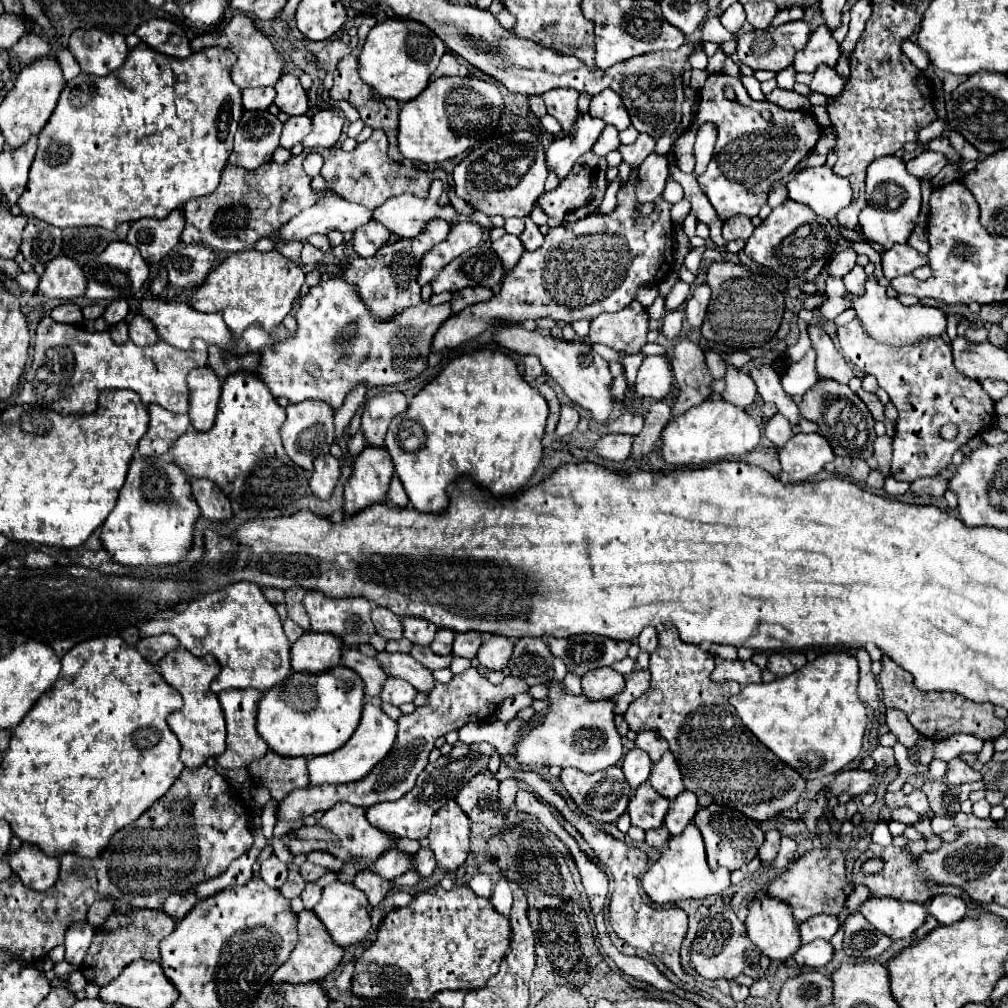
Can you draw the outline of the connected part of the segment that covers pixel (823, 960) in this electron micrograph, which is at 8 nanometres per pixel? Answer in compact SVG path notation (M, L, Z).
M813 940L811 944L803 944L799 952L795 954L795 962L799 966L809 966L809 968L823 968L825 964L831 962L835 954L835 948L827 940Z

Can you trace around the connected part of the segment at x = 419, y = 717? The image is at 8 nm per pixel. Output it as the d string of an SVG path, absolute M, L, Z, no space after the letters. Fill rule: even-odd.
M467 668L463 674L455 674L447 684L435 682L433 690L427 696L427 702L423 706L417 706L411 714L403 714L397 720L399 732L391 752L363 780L357 780L355 784L319 784L319 786L299 788L279 804L277 818L297 822L299 818L313 814L315 810L325 812L339 802L349 802L353 806L369 808L371 804L377 802L399 800L415 786L419 772L423 772L423 768L429 764L429 754L435 748L435 740L439 736L445 736L451 730L459 730L469 722L483 722L491 718L503 698L517 692L527 692L527 688L529 686L523 686L521 680L515 680L515 676L507 676L501 684L495 686L487 678L483 678L477 672L477 668Z

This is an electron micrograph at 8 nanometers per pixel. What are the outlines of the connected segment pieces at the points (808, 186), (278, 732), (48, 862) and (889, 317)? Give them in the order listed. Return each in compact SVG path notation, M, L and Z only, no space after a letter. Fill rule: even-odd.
M829 166L805 168L787 182L789 198L809 206L817 216L835 218L851 204L853 190L847 178L837 176Z
M345 666L311 674L293 672L263 692L257 710L257 732L279 756L321 756L341 748L355 732L363 710L363 680Z
M23 844L9 856L9 866L29 888L47 890L57 882L60 860L43 854L35 844Z
M867 280L867 290L863 296L855 298L847 294L853 300L853 310L857 312L857 318L863 322L865 332L875 338L881 344L887 344L891 348L903 348L903 346L917 346L925 338L937 338L947 332L947 314L935 306L905 306L897 298L887 296L887 288L879 284L877 280Z

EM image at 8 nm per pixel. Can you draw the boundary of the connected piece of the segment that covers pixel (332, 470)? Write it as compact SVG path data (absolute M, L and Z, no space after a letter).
M331 454L319 456L319 460L315 460L309 486L317 498L329 500L339 482L339 476L341 476L341 462Z

